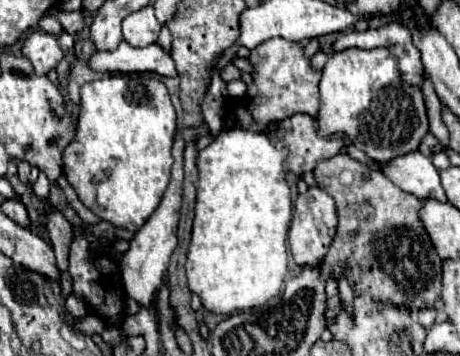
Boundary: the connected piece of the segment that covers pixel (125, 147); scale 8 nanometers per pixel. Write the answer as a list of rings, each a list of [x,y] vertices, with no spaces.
[[[110,75],[82,85],[78,133],[64,151],[64,173],[80,201],[114,227],[138,231],[158,207],[172,167],[176,111],[162,81]]]

